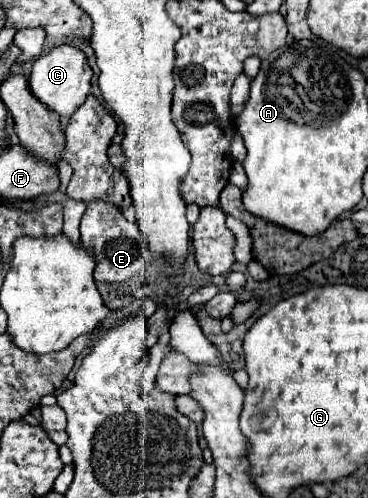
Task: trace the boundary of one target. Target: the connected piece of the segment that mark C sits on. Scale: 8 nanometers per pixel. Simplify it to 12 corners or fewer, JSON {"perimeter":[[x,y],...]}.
{"perimeter":[[60,45],[34,61],[42,103],[70,117],[88,97],[86,55]]}

